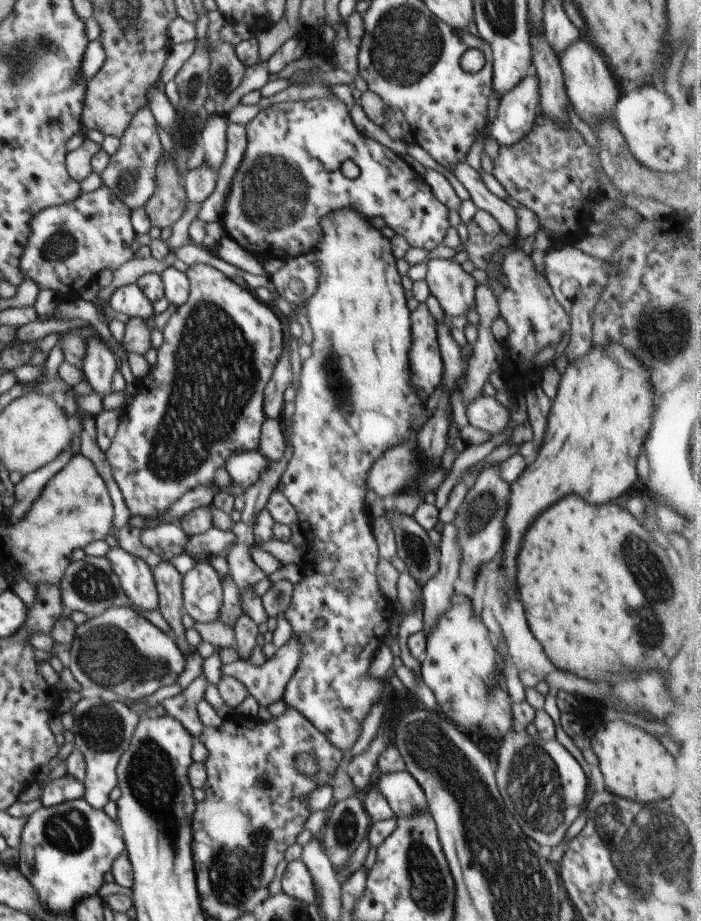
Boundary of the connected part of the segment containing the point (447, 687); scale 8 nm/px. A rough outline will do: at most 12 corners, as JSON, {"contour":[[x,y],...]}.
{"contour":[[466,594],[427,634],[421,675],[470,734],[512,724],[502,664]]}

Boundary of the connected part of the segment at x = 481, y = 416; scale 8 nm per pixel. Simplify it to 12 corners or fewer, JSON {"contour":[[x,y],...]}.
{"contour":[[484,395],[466,407],[470,425],[491,435],[509,423],[510,407]]}

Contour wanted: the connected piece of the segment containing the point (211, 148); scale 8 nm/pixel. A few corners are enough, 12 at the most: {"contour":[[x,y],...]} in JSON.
{"contour":[[219,111],[200,132],[204,163],[216,172],[227,149],[230,120]]}

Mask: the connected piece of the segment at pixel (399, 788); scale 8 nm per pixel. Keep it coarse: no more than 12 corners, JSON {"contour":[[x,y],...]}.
{"contour":[[406,769],[381,773],[376,788],[397,819],[428,809]]}

